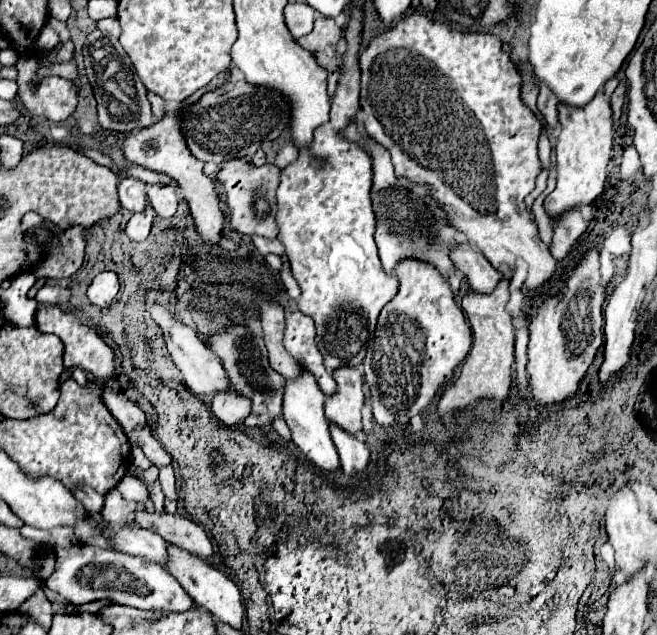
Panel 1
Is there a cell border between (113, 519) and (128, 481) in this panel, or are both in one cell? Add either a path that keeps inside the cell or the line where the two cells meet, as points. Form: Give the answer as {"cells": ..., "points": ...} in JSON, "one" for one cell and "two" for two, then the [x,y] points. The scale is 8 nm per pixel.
{"cells":"two","points":[[116,488],[118,489],[118,491],[120,491],[123,498],[132,499],[136,503],[141,503],[142,507]]}

